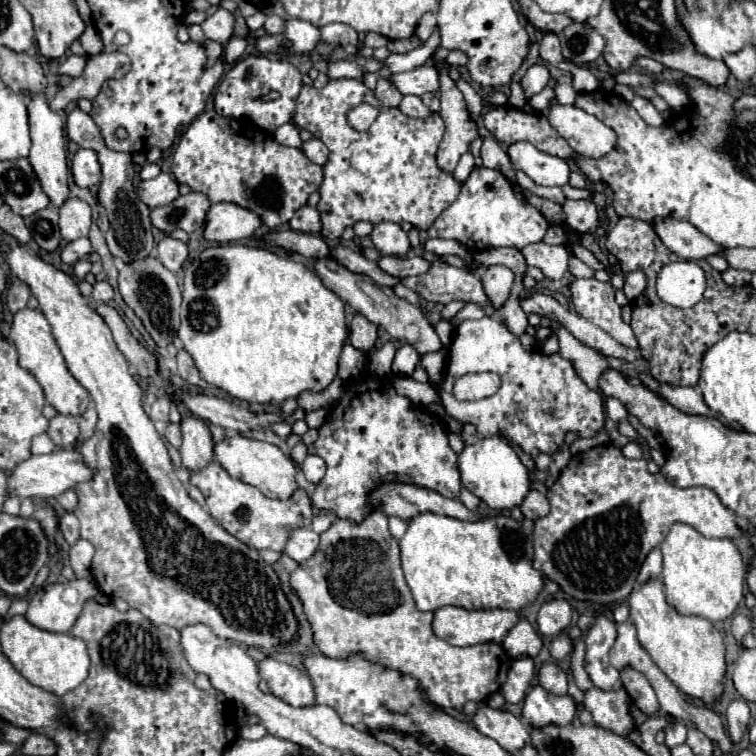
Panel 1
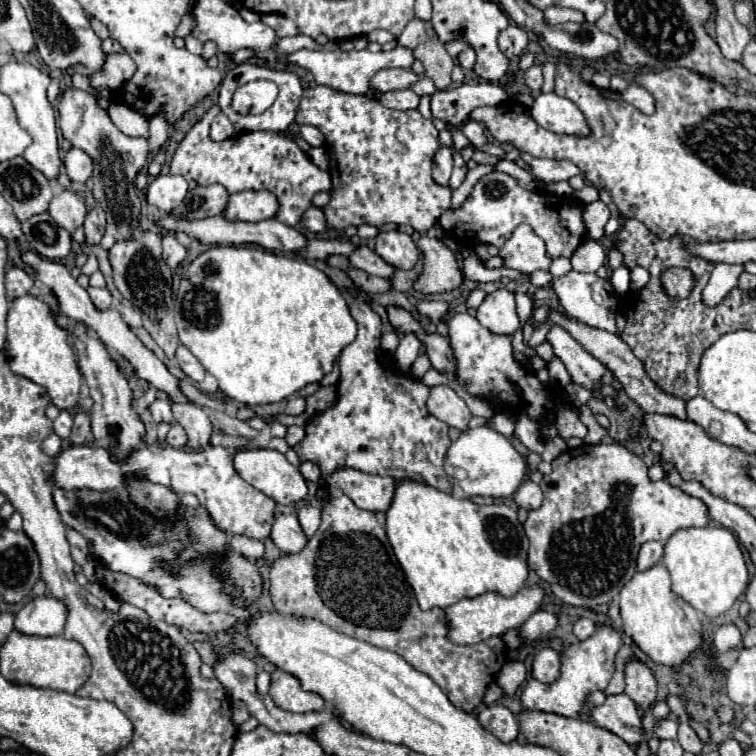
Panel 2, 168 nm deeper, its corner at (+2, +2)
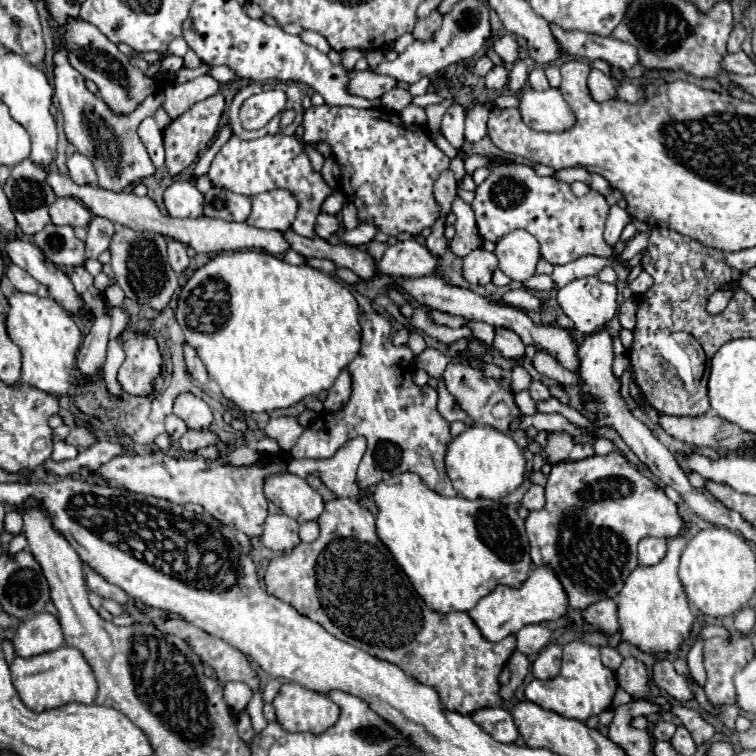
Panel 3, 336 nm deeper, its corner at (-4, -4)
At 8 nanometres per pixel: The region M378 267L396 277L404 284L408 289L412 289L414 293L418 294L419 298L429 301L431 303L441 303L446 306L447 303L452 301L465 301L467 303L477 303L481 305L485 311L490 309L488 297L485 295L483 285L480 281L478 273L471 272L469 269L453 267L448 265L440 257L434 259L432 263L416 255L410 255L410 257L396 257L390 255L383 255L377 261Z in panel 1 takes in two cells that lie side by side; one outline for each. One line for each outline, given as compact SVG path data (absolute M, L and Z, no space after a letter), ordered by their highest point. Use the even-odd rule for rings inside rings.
M383 255L378 259L377 265L384 273L402 280L422 275L425 271L428 271L431 264L423 257L416 255L410 255L410 257Z
M440 257L430 263L428 271L422 275L404 278L401 281L408 289L412 289L419 298L431 303L446 306L452 301L477 303L485 311L490 309L488 297L478 273L469 269L448 265Z

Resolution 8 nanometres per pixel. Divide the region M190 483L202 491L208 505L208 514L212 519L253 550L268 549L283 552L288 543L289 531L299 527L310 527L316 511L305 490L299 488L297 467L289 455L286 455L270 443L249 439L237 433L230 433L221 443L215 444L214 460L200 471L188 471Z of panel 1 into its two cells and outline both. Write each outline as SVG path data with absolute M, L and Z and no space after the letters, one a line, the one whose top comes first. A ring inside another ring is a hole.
M230 433L221 443L215 444L214 460L234 477L248 485L252 485L270 499L281 501L290 499L299 488L297 482L297 467L289 455L286 455L270 443L249 439L237 433Z
M210 461L200 471L188 471L190 483L202 491L208 505L208 514L212 519L253 550L268 549L283 552L285 543L288 543L289 531L299 527L310 527L316 511L314 511L311 499L305 490L298 488L290 499L270 499L263 495L258 488L234 479L231 475L216 462Z

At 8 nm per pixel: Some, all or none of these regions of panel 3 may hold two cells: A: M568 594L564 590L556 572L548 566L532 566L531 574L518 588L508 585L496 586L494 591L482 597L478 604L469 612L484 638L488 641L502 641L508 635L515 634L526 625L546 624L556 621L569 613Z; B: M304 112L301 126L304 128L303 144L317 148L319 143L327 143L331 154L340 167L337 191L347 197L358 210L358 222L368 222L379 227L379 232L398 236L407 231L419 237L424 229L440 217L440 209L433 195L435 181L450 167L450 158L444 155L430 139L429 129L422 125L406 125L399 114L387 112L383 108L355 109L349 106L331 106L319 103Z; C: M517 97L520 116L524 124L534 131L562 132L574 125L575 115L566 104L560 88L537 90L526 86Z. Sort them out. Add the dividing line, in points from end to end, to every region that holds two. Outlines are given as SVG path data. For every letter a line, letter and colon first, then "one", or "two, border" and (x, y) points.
A: one
B: one
C: one

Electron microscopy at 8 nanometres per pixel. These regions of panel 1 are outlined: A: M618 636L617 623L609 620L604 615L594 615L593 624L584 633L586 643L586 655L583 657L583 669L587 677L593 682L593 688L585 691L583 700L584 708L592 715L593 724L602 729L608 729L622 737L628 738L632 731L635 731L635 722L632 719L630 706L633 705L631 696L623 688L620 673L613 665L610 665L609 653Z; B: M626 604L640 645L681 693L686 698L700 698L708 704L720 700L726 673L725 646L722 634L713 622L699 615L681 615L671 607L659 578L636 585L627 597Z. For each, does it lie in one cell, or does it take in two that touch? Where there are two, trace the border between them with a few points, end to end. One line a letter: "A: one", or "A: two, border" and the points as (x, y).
A: two, border (593, 686), (601, 690), (622, 688)
B: one

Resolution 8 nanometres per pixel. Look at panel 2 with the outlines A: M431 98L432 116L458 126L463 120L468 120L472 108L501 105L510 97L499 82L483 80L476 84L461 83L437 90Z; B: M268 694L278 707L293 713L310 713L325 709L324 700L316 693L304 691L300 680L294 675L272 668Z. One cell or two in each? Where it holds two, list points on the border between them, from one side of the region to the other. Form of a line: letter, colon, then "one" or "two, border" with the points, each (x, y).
A: one
B: one

